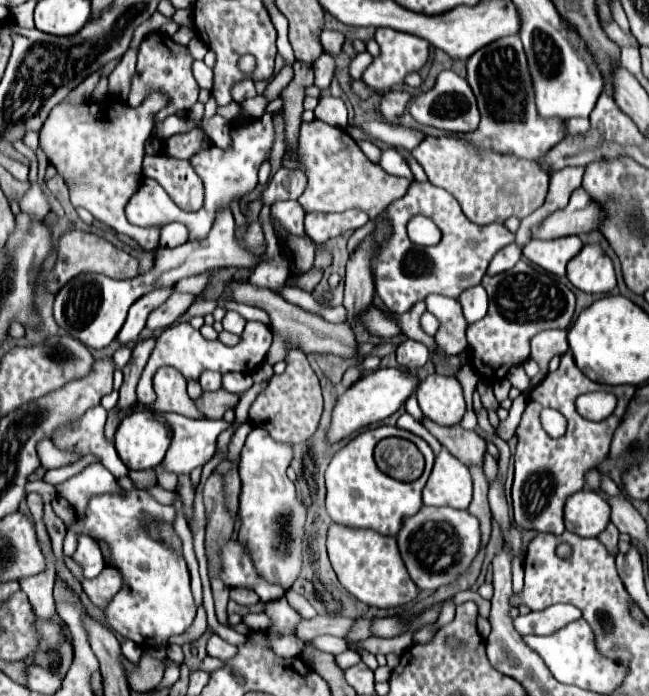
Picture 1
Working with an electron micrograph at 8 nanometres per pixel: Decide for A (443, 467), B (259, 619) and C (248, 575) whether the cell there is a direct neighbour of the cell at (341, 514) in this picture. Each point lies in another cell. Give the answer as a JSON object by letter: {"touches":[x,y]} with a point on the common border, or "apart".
{"A":{"touches":[424,486]},"B":"apart","C":"apart"}

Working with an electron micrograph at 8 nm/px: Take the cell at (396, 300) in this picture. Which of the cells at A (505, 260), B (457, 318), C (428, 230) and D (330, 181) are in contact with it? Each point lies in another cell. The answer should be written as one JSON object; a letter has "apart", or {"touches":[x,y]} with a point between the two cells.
{"A":{"touches":[495,254]},"B":{"touches":[439,294]},"C":{"touches":[432,221]},"D":{"touches":[401,197]}}

